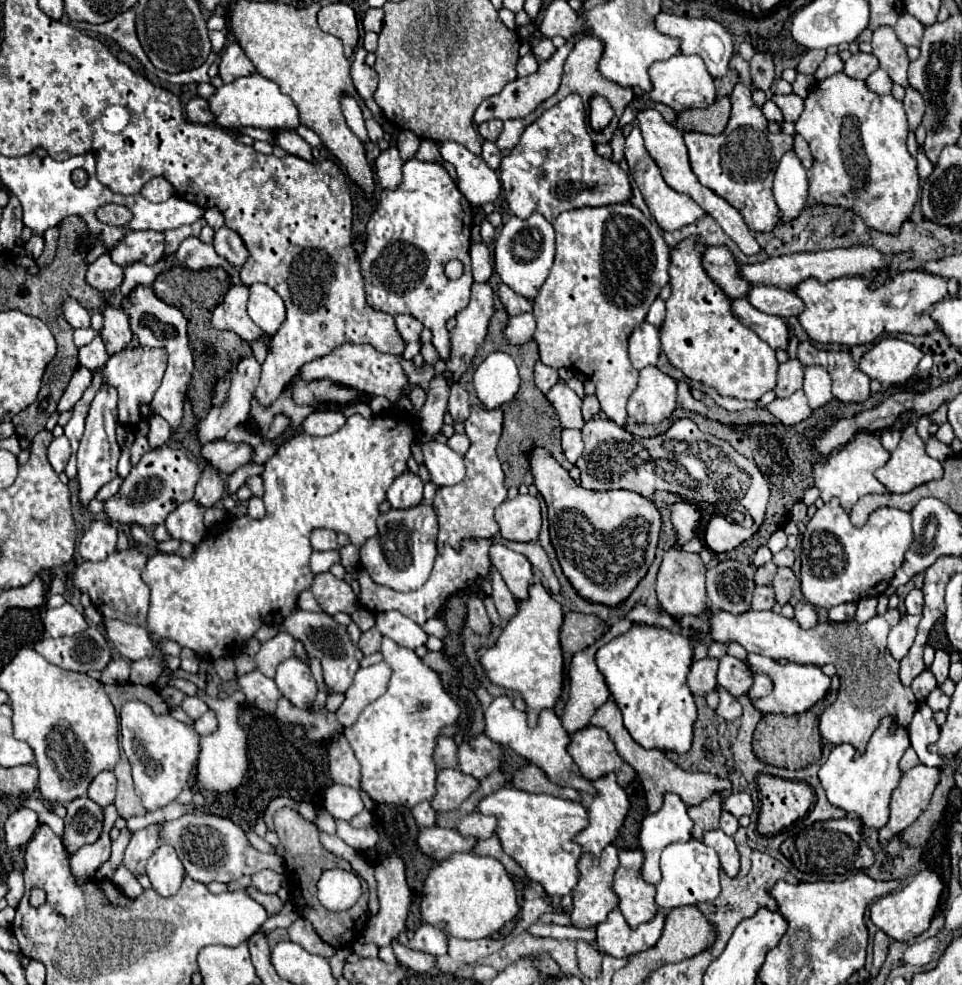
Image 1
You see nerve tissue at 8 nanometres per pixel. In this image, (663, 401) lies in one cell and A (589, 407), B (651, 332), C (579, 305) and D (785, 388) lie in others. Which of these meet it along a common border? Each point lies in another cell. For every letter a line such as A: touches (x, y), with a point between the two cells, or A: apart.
A: apart
B: touches (647, 366)
C: touches (629, 396)
D: apart

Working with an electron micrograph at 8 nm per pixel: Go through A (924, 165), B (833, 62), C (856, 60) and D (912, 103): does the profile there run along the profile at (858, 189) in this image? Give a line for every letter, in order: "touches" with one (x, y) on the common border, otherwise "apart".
A: touches (916, 169)
B: touches (830, 76)
C: touches (852, 76)
D: touches (905, 115)

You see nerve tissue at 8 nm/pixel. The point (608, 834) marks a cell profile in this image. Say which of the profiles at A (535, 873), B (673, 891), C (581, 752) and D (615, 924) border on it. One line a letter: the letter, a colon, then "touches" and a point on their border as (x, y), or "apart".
A: touches (582, 830)
B: apart
C: touches (614, 775)
D: apart

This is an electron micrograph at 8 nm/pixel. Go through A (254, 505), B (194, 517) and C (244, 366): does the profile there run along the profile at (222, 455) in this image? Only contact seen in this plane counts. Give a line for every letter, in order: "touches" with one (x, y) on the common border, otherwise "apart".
A: apart
B: apart
C: touches (211, 440)

